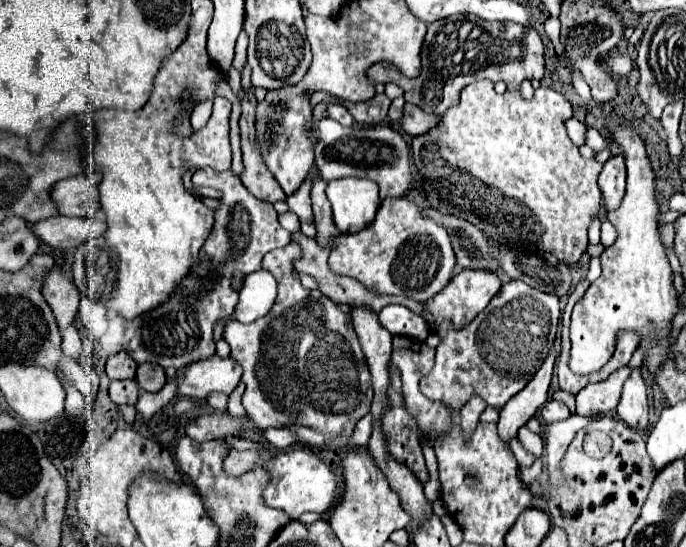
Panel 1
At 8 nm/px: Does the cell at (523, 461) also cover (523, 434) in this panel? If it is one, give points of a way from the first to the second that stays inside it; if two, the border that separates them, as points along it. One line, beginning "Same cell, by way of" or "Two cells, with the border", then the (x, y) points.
Two cells, with the border (517, 437), (520, 440), (520, 443), (522, 443), (522, 447), (524, 447), (524, 449), (528, 451), (528, 453), (534, 455), (534, 459), (536, 460)

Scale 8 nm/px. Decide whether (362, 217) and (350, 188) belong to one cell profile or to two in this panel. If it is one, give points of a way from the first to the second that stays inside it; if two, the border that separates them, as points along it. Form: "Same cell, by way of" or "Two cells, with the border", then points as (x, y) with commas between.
Same cell, by way of (358, 204)

